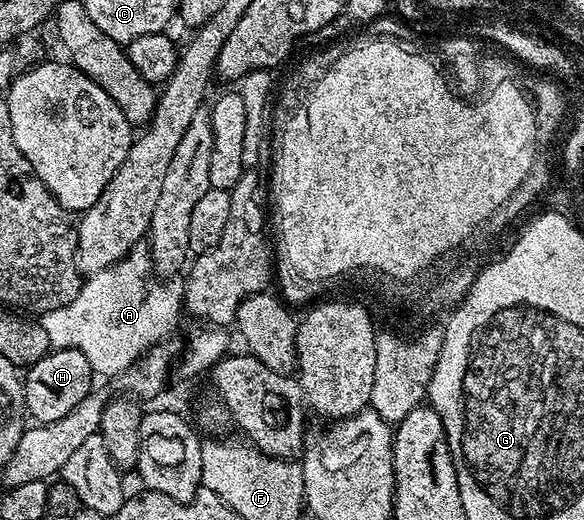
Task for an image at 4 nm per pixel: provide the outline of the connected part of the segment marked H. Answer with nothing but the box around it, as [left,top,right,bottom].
[22,349,94,425]

